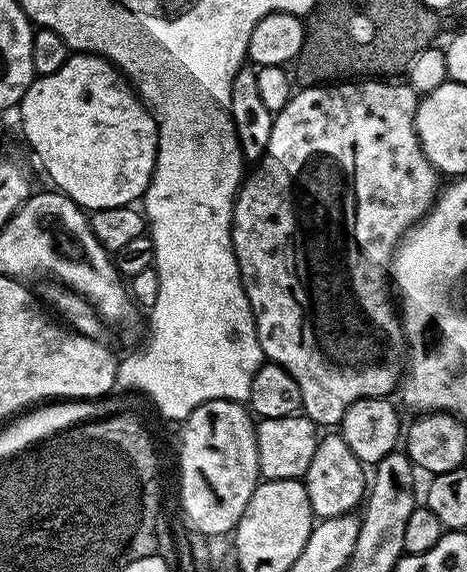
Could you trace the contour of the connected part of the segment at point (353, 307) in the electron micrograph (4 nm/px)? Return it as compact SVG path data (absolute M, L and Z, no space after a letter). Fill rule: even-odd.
M364 78L359 82L333 82L327 86L304 86L299 90L293 91L290 102L286 102L286 106L282 106L280 112L275 113L272 118L272 129L270 130L270 146L266 146L266 154L262 159L255 161L252 173L249 171L247 175L243 177L240 185L240 191L237 192L235 201L232 205L232 249L236 255L236 261L238 262L238 270L240 271L240 277L242 278L242 286L246 290L246 298L250 302L252 307L252 313L254 314L254 322L256 323L256 333L258 334L258 342L262 346L264 351L265 361L276 364L278 367L284 368L289 372L290 376L294 378L294 381L298 384L298 389L301 391L301 409L303 415L307 416L313 424L317 426L323 426L323 424L332 424L332 426L339 425L340 420L344 416L344 411L351 406L354 402L359 400L365 400L366 398L374 398L375 396L384 398L389 394L388 392L397 391L398 381L402 376L402 356L400 360L400 344L402 348L402 336L398 328L398 320L394 315L394 300L388 297L388 288L390 292L390 268L389 264L394 255L394 249L397 244L400 243L404 233L412 227L413 224L417 224L418 221L424 219L424 215L428 212L436 202L437 196L442 191L441 173L437 171L436 167L431 164L430 161L423 154L423 148L419 142L419 136L415 130L415 114L416 105L418 103L418 93L412 88L412 85L408 82L403 84L392 84L391 79L388 78ZM332 212L340 212L340 216L344 220L352 220L352 228L348 228L345 232L340 232L336 236L336 240L332 237ZM364 320L368 323L368 328L372 332L364 332Z

